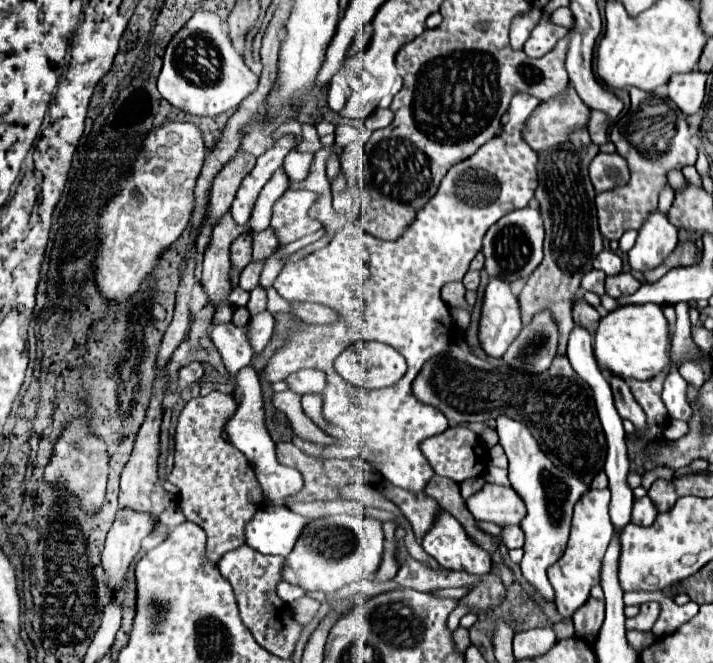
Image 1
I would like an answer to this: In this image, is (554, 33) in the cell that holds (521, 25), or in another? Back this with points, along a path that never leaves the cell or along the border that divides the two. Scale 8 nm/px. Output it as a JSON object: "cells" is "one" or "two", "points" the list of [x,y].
{"cells":"two","points":[[523,51],[524,44],[528,41],[528,38],[530,37],[532,30],[534,30],[534,28],[540,23],[540,20],[542,19],[543,15]]}

